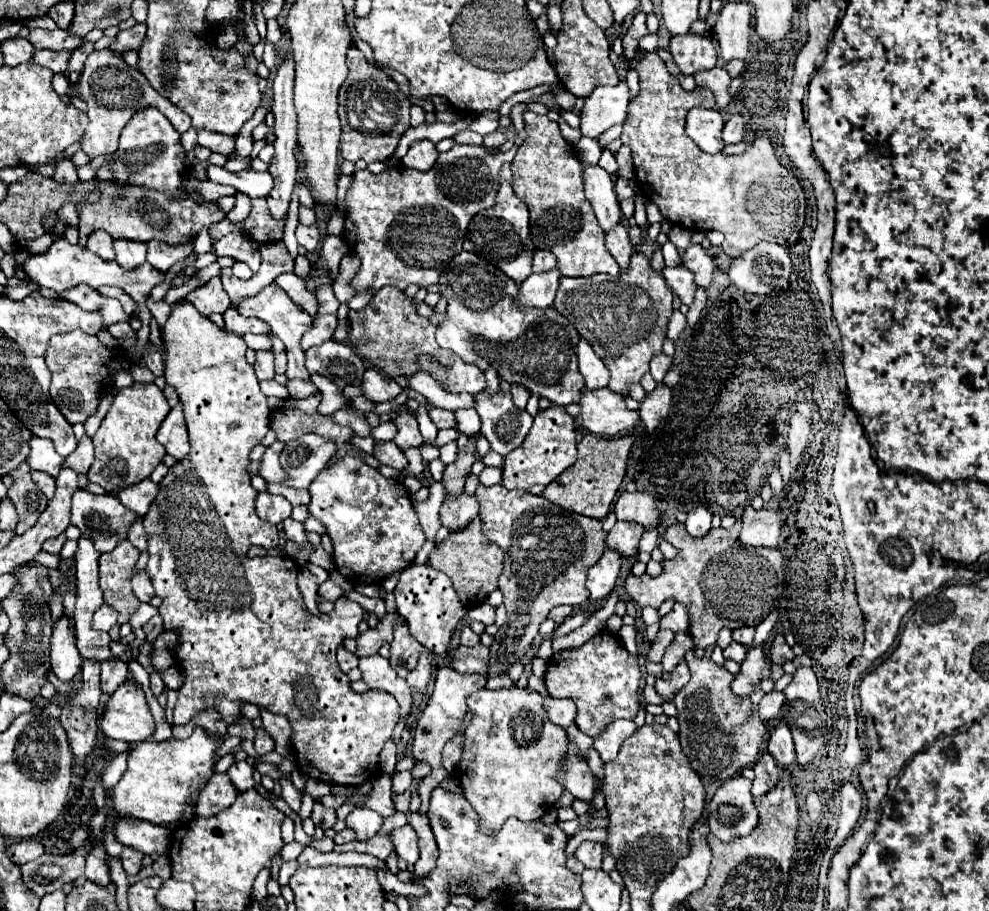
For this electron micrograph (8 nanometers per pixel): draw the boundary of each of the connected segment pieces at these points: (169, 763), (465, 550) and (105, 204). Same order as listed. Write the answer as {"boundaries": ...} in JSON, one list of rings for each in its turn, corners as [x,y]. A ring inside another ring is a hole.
{"boundaries":[[[[194,729],[194,733],[180,741],[144,741],[136,743],[128,755],[128,769],[120,783],[110,791],[114,799],[114,809],[120,815],[130,815],[136,819],[150,821],[154,825],[168,825],[180,821],[184,811],[192,805],[188,799],[196,801],[204,785],[212,779],[214,767],[218,763],[216,751],[224,743],[224,737],[210,737],[204,729]]],[[[476,517],[470,523],[470,527],[450,533],[440,543],[440,547],[430,553],[428,565],[432,565],[438,571],[450,571],[450,579],[454,583],[458,599],[466,609],[474,609],[476,605],[482,605],[488,599],[488,595],[498,587],[498,577],[502,573],[502,559],[504,551],[482,535],[480,517]]],[[[114,181],[100,185],[102,199],[94,205],[82,205],[80,209],[80,245],[86,247],[86,239],[92,231],[104,229],[114,239],[132,239],[132,241],[164,241],[168,245],[190,243],[200,231],[210,229],[220,221],[220,207],[217,201],[204,201],[198,205],[194,199],[170,199],[156,191],[146,191],[140,187],[128,187],[126,191]],[[120,197],[120,199],[118,199]]]]}

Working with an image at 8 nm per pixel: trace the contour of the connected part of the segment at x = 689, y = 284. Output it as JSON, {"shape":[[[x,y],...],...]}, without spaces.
{"shape":[[[678,265],[678,267],[664,267],[662,277],[670,285],[670,289],[682,299],[684,305],[692,303],[694,291],[696,291],[696,283],[694,283],[692,273],[686,267],[682,267],[682,265]]]}

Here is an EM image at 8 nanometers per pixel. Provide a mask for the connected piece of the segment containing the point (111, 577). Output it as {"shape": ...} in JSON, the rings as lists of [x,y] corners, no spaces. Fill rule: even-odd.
{"shape":[[[128,539],[122,541],[122,545],[116,545],[114,551],[100,555],[100,589],[104,593],[104,603],[120,613],[118,623],[126,623],[140,607],[140,601],[130,587],[138,557],[140,551]]]}

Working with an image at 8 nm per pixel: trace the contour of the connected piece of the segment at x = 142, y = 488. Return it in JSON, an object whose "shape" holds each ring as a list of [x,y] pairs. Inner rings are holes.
{"shape":[[[144,479],[144,481],[136,483],[136,485],[130,485],[130,487],[122,489],[118,493],[118,499],[120,499],[120,503],[124,503],[134,513],[146,515],[146,511],[150,507],[150,503],[154,501],[156,493],[158,493],[158,485],[152,483],[150,479]]]}

